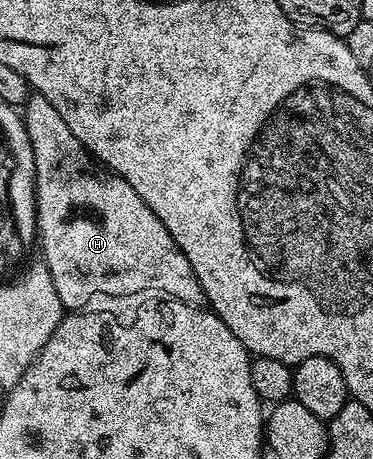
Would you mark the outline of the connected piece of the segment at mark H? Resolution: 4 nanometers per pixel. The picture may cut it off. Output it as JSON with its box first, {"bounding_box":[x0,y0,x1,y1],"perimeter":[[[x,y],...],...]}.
{"bounding_box":[24,95,204,311],"perimeter":[[[37,95],[27,97],[24,106],[24,120],[26,130],[28,131],[28,139],[32,143],[32,155],[36,159],[36,175],[38,176],[38,232],[42,236],[42,260],[52,275],[52,287],[56,287],[56,295],[60,295],[62,306],[67,310],[77,311],[89,306],[93,302],[90,300],[97,293],[118,297],[120,295],[142,293],[145,289],[151,289],[152,292],[158,293],[154,295],[161,295],[166,299],[182,301],[186,305],[201,306],[204,298],[202,288],[200,287],[200,279],[196,279],[196,271],[192,271],[192,263],[188,263],[184,251],[180,251],[180,247],[174,242],[172,235],[168,235],[168,227],[164,227],[164,223],[160,223],[160,219],[156,219],[152,207],[148,207],[148,203],[144,203],[144,199],[140,199],[140,195],[136,195],[136,191],[132,191],[132,187],[123,177],[107,175],[105,172],[102,172],[103,174],[85,173],[82,170],[86,165],[86,160],[88,160],[88,154],[76,139],[76,135],[72,135],[72,131],[68,131],[68,123],[64,123],[63,117],[60,116],[60,111],[56,111],[56,107],[52,107],[52,103],[48,103],[48,99]]]}

